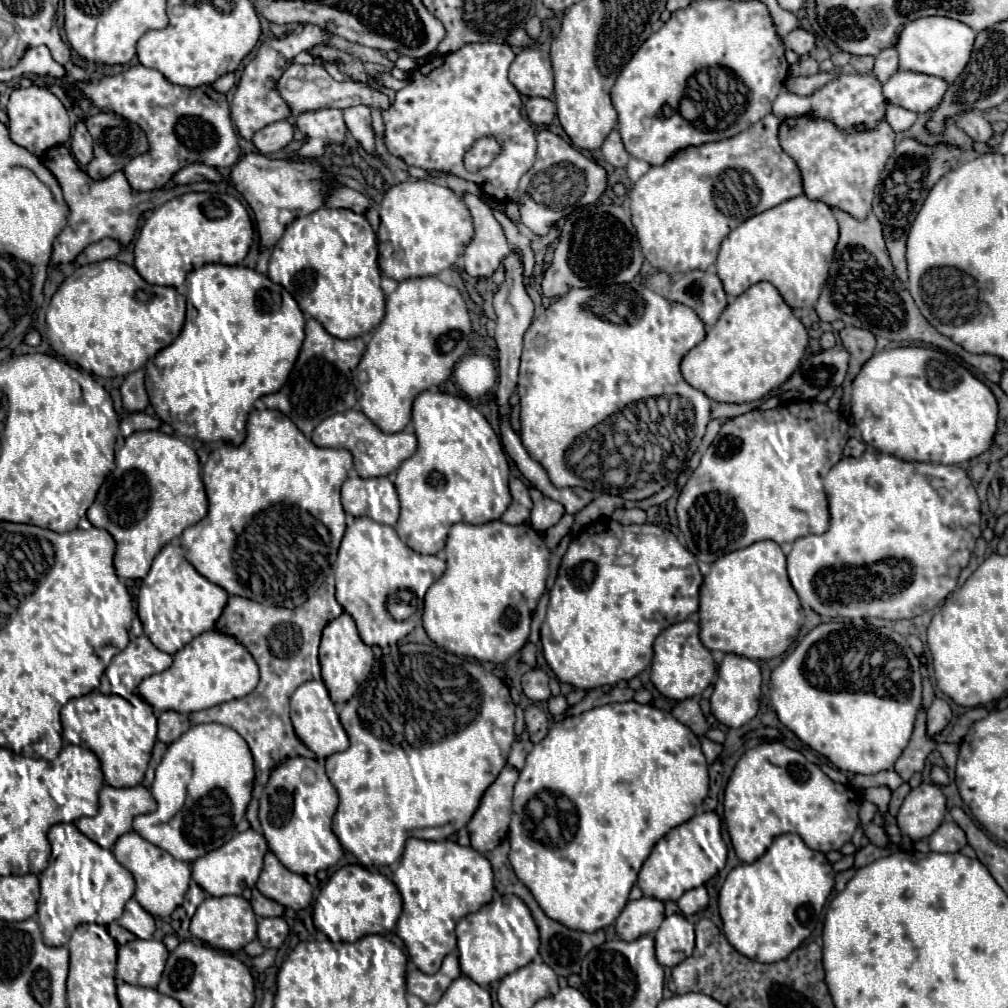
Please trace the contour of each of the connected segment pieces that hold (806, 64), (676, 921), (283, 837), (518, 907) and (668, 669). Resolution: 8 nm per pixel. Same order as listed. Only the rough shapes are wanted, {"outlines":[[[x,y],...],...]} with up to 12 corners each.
{"outlines":[[[804,58],[790,66],[790,76],[814,76],[820,64],[814,58]],[[680,914],[656,930],[656,958],[676,966],[694,952],[694,925]],[[284,758],[260,796],[268,848],[296,874],[334,866],[324,762]],[[514,894],[456,926],[462,974],[480,986],[538,956],[538,926]],[[698,624],[654,642],[651,682],[670,700],[700,696],[716,674]]]}

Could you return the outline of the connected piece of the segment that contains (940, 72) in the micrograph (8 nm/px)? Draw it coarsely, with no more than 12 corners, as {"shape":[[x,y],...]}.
{"shape":[[942,16],[904,26],[900,68],[954,82],[976,32]]}

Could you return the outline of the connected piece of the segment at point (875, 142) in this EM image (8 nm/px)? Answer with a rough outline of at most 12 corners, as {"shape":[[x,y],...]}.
{"shape":[[786,118],[778,138],[804,194],[868,218],[896,140],[886,118],[848,134]]}

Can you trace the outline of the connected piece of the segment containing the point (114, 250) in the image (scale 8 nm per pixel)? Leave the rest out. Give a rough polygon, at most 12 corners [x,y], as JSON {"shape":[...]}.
{"shape":[[104,238],[88,246],[76,264],[108,260],[122,252],[122,244]]}

